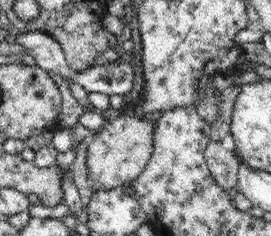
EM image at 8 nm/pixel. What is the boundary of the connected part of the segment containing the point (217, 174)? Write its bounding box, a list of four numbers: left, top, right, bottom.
[205,141,240,191]

